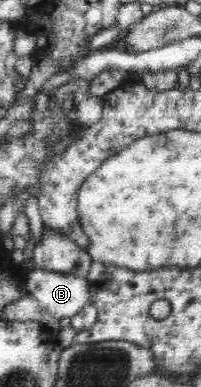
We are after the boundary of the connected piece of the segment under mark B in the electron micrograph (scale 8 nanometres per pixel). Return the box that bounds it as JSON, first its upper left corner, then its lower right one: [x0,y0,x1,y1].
[24,267,90,318]

